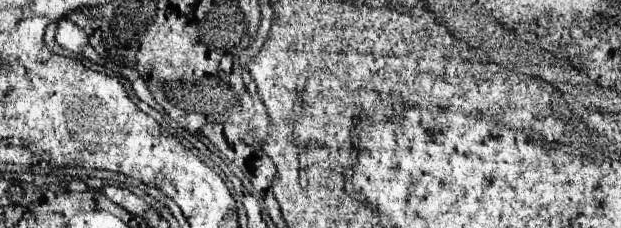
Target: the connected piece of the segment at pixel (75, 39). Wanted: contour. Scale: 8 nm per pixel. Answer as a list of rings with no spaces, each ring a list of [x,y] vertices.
[[[65,18],[59,20],[59,24],[57,24],[57,36],[55,36],[55,40],[65,50],[69,50],[69,52],[73,52],[77,56],[85,56],[93,64],[105,64],[105,60],[91,48],[87,34],[77,24],[73,24],[73,22],[65,20]]]

